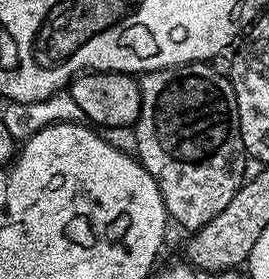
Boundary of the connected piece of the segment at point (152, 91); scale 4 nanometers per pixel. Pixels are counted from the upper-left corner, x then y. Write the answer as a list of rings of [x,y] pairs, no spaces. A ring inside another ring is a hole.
[[[208,62],[184,63],[178,67],[164,67],[147,71],[140,76],[141,108],[137,122],[131,128],[137,142],[136,158],[151,173],[159,185],[166,216],[192,233],[203,229],[211,217],[223,213],[247,178],[247,156],[243,137],[239,133],[239,109],[235,105],[235,89],[228,74],[219,72]]]

